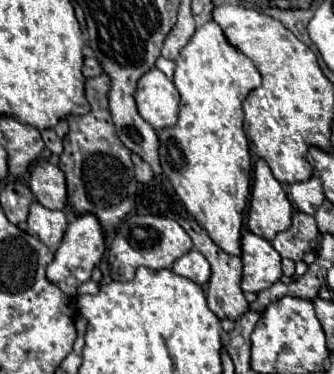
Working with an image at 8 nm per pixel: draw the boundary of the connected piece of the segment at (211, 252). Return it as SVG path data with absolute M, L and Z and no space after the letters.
M184 219L184 221L180 221L180 225L184 225L184 229L188 229L188 235L192 237L194 249L200 251L200 253L208 259L208 263L210 263L210 267L212 267L212 277L210 277L210 281L208 281L208 291L206 291L206 299L208 299L210 311L212 311L218 319L230 319L230 321L240 319L240 317L248 311L248 301L244 299L244 291L240 289L242 259L238 259L236 255L224 253L224 251L208 237L208 233L204 231L204 227L200 227L194 219Z

